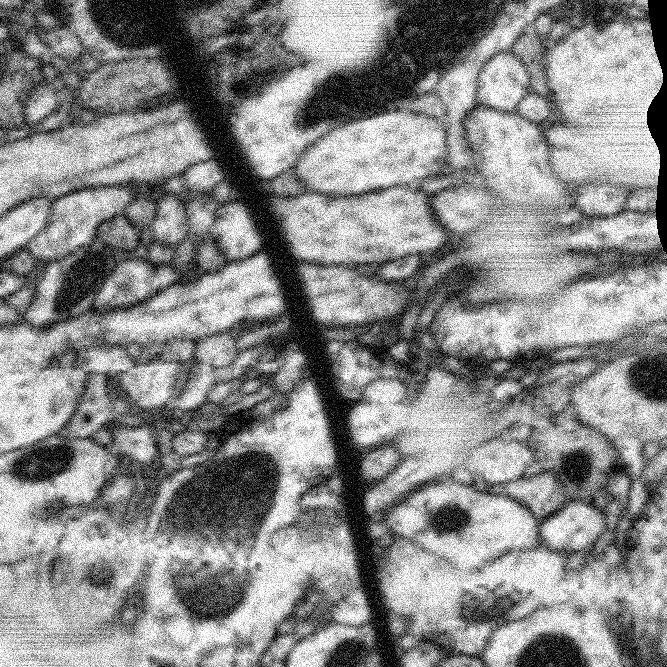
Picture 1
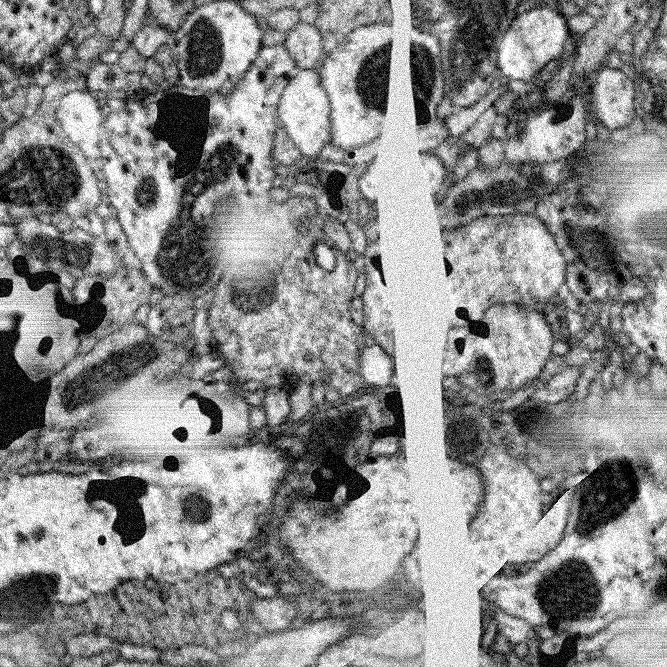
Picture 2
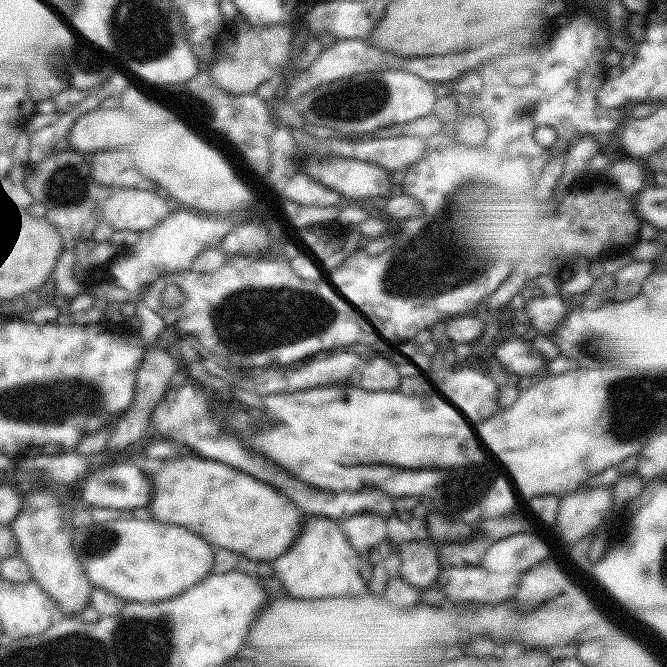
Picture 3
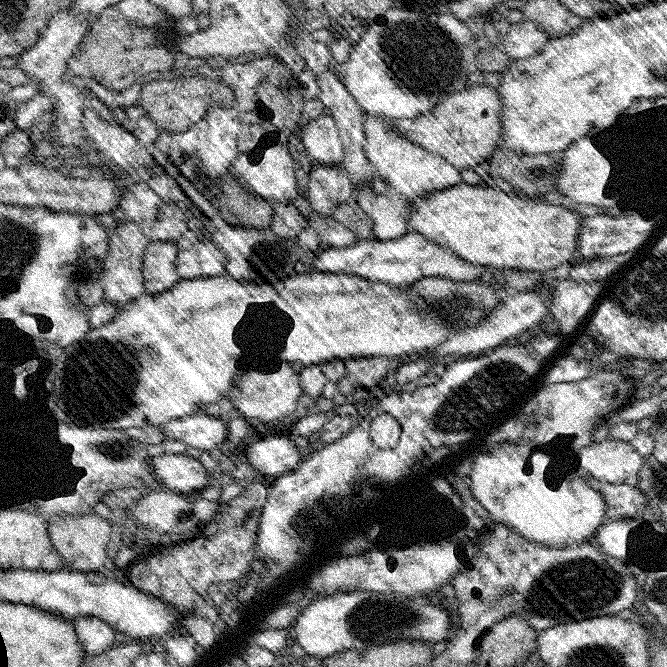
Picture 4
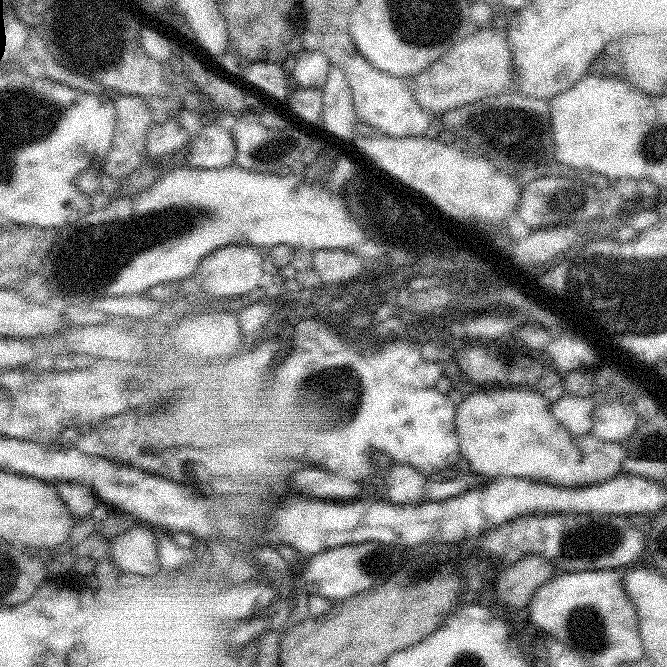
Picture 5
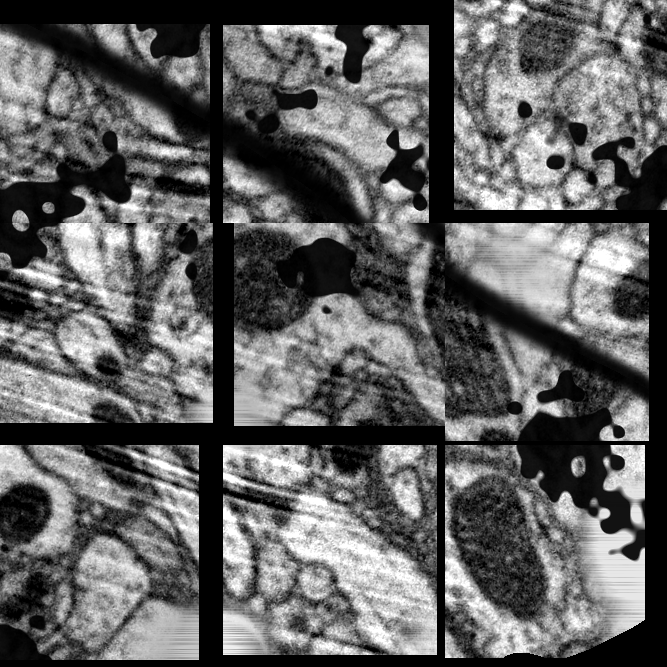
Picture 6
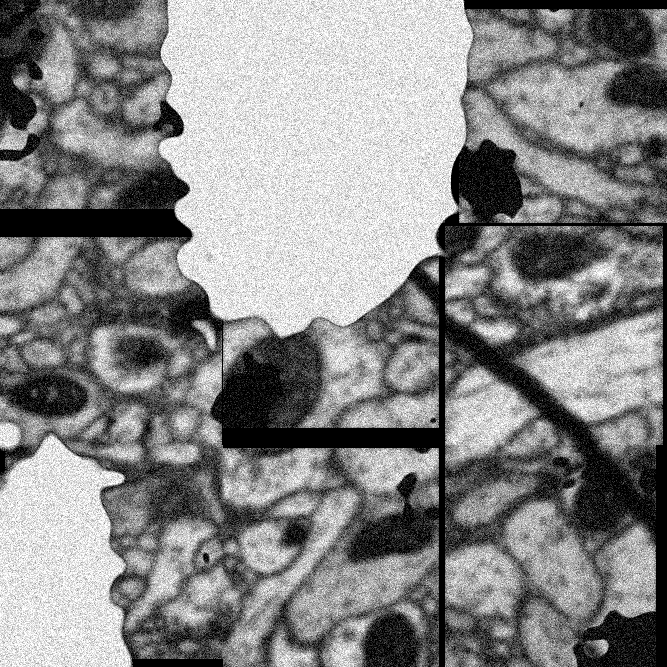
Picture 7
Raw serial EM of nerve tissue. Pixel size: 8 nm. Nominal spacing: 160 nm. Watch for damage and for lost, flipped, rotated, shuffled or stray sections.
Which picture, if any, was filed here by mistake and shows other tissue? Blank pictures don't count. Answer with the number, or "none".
2

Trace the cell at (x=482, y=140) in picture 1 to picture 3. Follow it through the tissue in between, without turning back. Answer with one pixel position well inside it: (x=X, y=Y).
(x=43, y=534)

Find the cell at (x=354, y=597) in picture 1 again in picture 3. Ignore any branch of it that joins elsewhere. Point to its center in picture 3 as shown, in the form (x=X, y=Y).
(x=425, y=127)

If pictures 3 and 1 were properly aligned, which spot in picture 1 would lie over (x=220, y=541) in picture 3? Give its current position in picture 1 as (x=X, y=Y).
(x=311, y=189)

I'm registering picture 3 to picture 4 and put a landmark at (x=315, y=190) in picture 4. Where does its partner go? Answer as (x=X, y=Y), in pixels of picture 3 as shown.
(x=425, y=580)

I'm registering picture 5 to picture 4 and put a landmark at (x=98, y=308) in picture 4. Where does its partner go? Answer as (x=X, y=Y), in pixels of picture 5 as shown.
(x=90, y=194)

